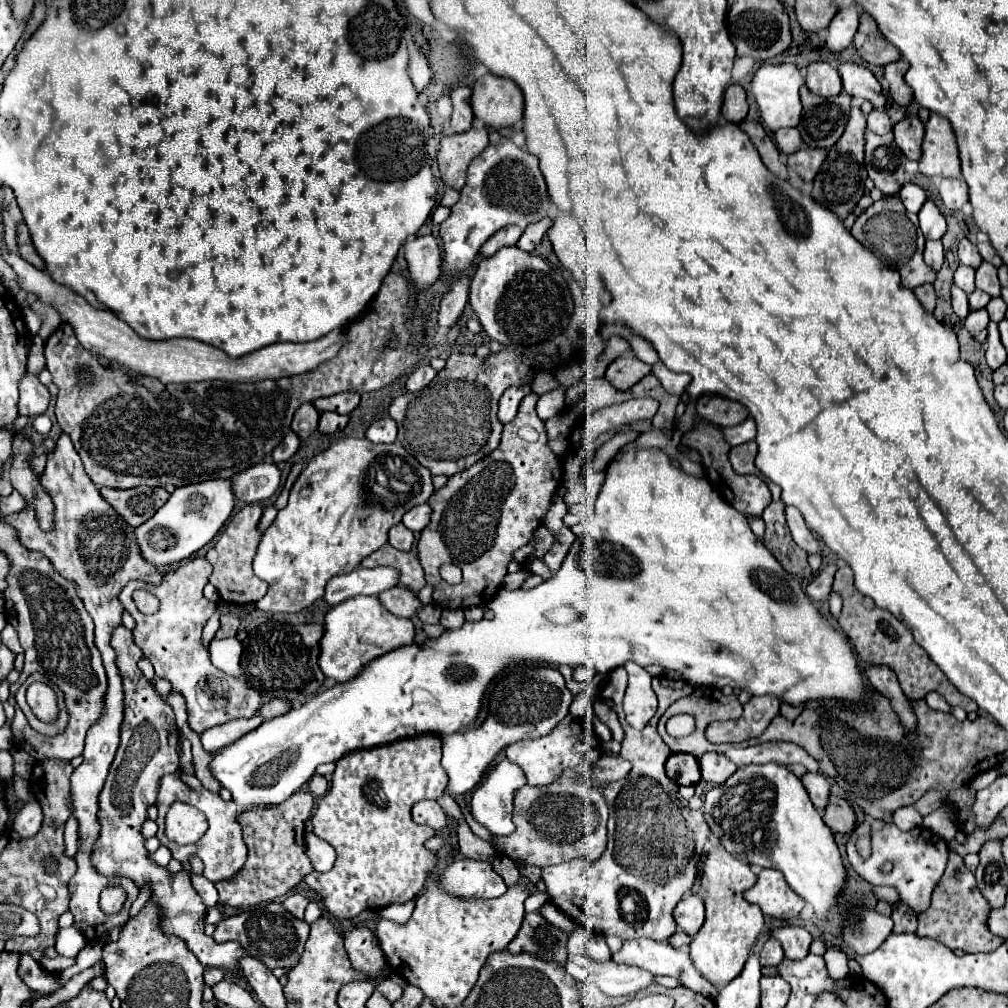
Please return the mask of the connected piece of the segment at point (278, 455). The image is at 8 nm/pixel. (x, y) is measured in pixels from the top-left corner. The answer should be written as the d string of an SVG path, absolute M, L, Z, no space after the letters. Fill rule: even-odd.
M289 431L289 433L285 435L285 439L275 447L275 451L273 451L273 461L275 461L275 463L285 463L287 459L291 459L291 457L297 453L299 443L301 443L301 439L299 439L293 431Z

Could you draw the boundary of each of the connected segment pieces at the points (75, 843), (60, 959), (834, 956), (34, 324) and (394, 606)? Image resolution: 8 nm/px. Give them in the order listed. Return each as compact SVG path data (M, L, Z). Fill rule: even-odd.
M69 819L67 825L65 825L65 849L67 849L67 855L73 857L77 853L77 847L79 847L79 835L77 835L77 819Z
M58 955L57 957L51 959L47 956L44 956L40 961L40 965L44 970L48 972L57 973L74 965L75 962L76 962L75 957L66 958L66 957Z
M831 947L831 949L827 949L827 953L825 953L823 957L825 957L825 963L827 963L827 971L829 971L829 975L831 975L835 981L839 981L839 979L843 979L843 977L849 975L847 955L845 955L843 951Z
M25 309L23 311L23 317L25 325L29 327L29 331L31 331L33 335L37 335L37 331L39 331L39 325L41 325L41 317L32 309Z
M401 585L381 593L379 599L381 599L383 607L397 617L413 617L413 615L417 615L419 609L423 609L423 603L419 601L419 597L407 587L401 589Z

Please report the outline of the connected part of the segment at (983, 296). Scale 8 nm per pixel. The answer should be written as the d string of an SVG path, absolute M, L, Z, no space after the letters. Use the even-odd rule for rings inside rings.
M975 289L971 295L969 295L969 305L971 305L971 309L975 311L975 309L983 309L987 303L989 303L989 295L985 293L985 291L979 291L979 289Z

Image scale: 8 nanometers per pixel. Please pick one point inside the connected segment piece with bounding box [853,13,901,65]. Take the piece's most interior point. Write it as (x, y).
(873, 47)

